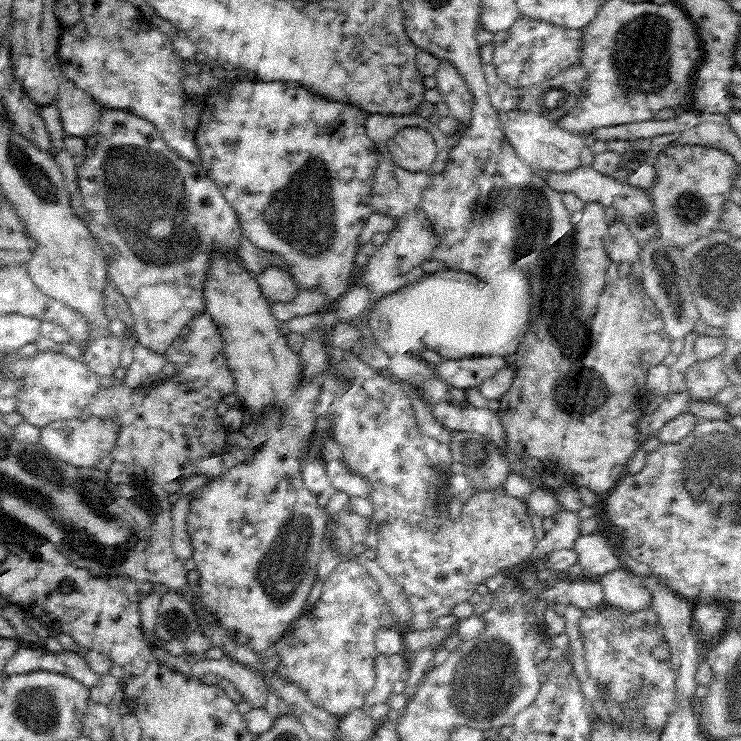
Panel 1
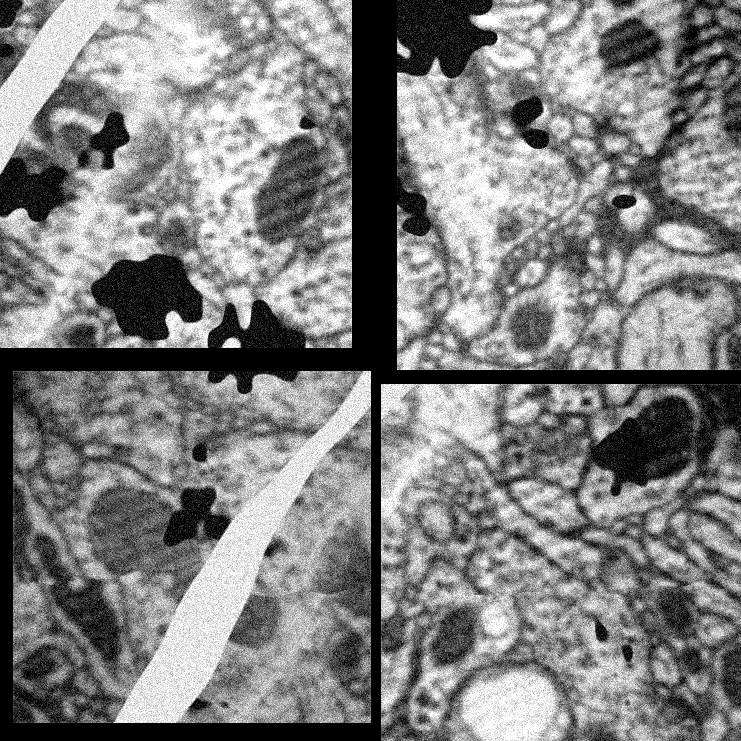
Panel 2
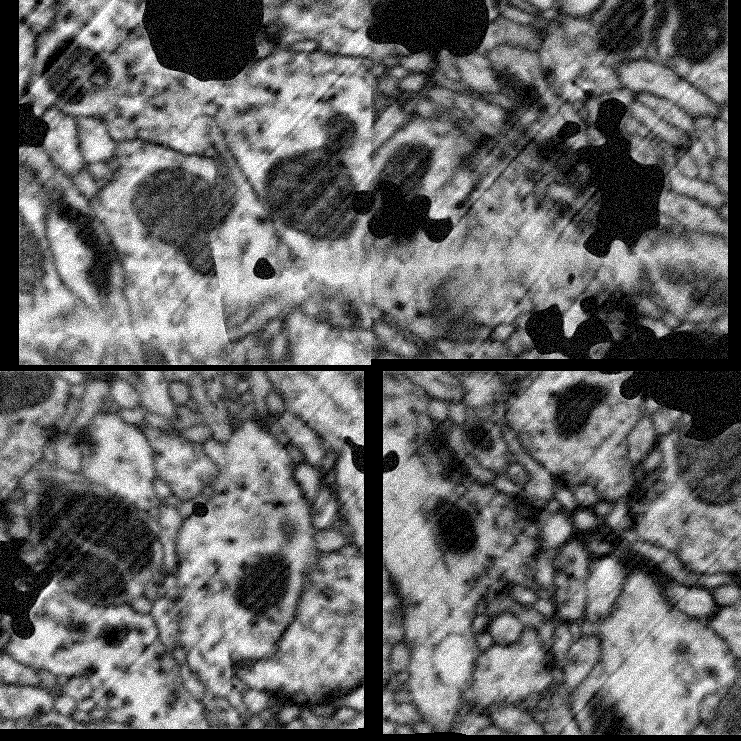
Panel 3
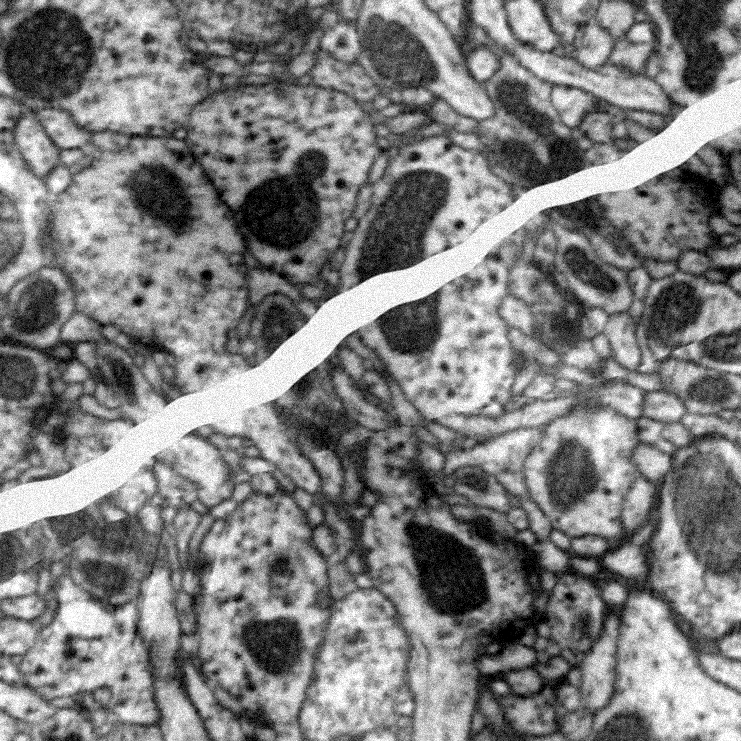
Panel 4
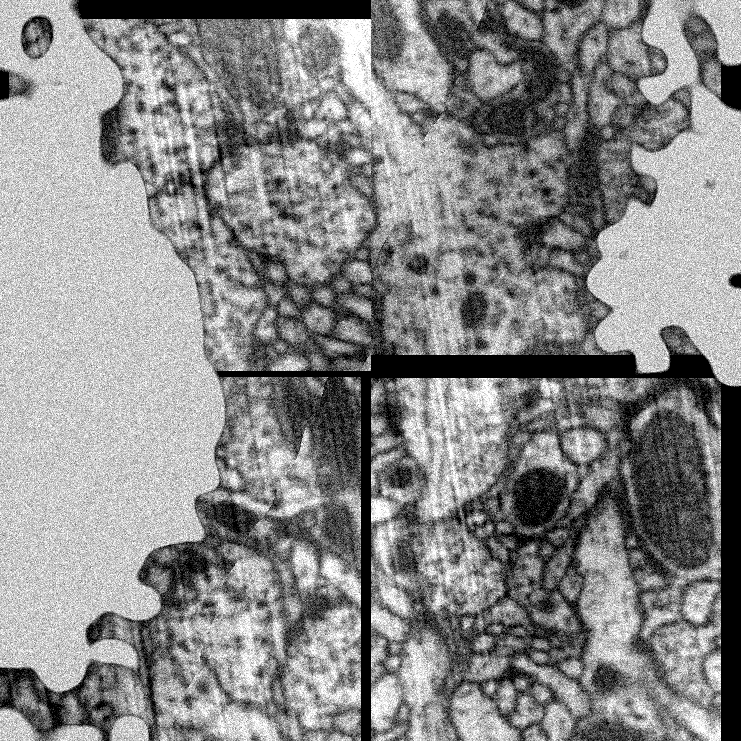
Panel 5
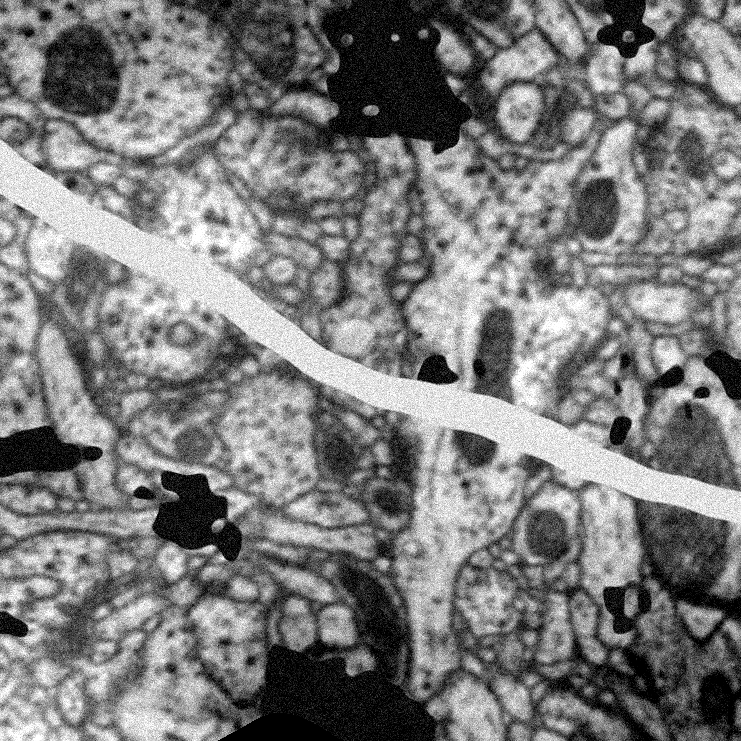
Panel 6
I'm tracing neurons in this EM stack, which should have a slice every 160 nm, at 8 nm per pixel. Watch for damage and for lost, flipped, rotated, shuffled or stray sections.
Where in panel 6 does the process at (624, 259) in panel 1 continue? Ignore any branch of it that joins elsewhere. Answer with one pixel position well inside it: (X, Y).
(669, 359)

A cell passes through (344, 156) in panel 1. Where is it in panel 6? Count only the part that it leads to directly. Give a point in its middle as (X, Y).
(283, 161)

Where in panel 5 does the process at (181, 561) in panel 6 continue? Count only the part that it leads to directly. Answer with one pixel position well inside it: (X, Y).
(159, 580)

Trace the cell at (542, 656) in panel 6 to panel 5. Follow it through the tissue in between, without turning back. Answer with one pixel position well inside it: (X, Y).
(555, 569)

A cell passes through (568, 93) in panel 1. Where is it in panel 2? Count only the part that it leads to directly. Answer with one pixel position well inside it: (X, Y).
(566, 468)

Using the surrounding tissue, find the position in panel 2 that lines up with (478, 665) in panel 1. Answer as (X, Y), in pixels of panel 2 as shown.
(522, 301)

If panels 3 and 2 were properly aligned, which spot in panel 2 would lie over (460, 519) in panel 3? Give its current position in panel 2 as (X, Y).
(501, 178)

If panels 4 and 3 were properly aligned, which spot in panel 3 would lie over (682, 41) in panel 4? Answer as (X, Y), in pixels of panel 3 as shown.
(679, 20)

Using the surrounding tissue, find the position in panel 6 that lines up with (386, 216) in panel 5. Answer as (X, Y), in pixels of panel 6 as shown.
(418, 207)

